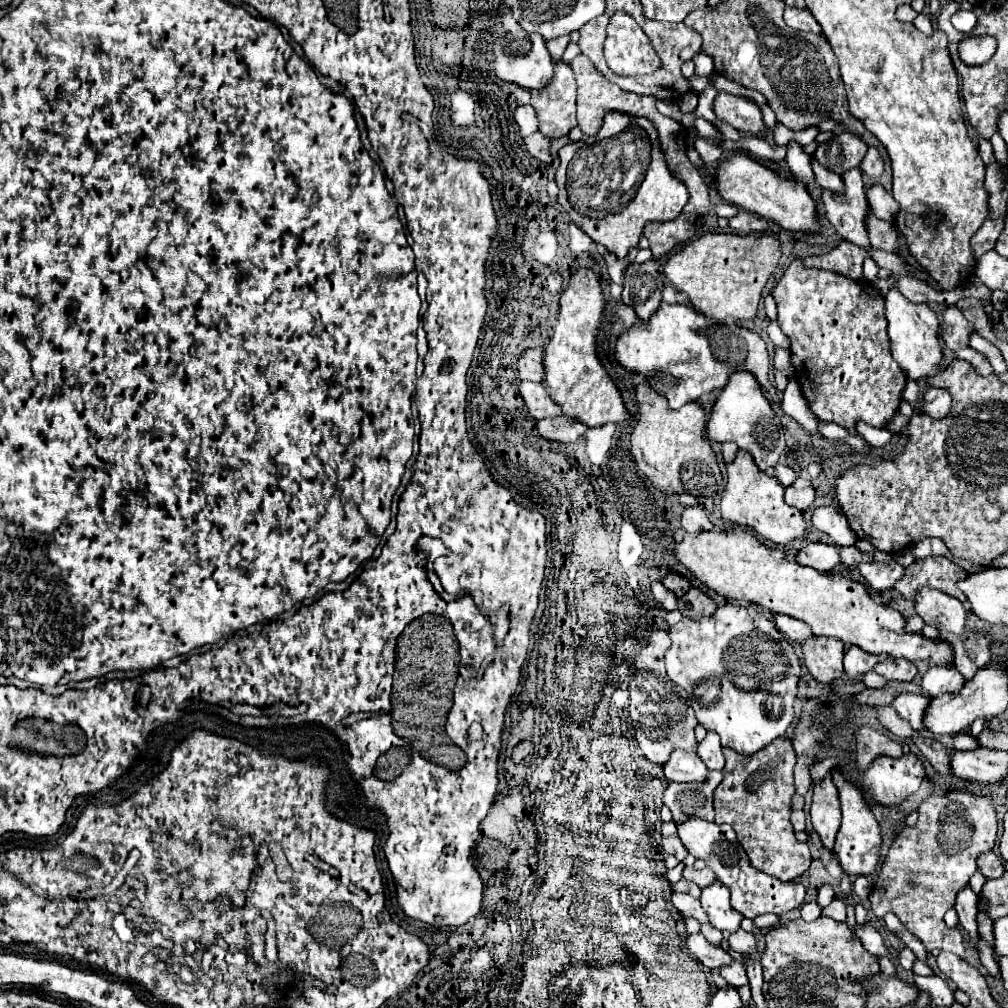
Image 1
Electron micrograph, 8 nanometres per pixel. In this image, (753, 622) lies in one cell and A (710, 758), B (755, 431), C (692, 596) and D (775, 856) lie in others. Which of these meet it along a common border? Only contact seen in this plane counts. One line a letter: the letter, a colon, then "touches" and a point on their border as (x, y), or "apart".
A: touches (717, 735)
B: apart
C: touches (701, 617)
D: touches (754, 752)

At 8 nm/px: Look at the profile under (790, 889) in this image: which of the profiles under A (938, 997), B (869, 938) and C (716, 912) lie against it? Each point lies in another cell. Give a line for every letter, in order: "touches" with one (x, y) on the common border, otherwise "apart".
A: apart
B: apart
C: touches (730, 897)

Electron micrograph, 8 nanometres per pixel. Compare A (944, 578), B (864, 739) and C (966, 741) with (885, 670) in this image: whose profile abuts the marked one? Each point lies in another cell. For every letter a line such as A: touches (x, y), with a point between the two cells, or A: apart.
A: apart
B: apart
C: apart

